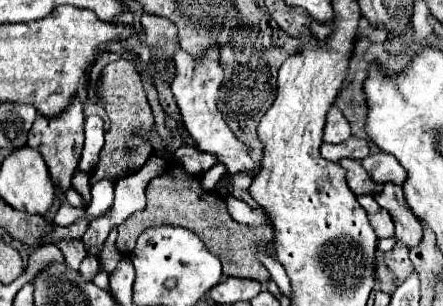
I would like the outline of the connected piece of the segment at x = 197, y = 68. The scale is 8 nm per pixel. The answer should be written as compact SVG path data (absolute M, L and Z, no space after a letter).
M211 46L211 50L205 50L201 54L201 58L193 58L185 50L177 48L173 60L175 60L177 72L175 72L175 78L171 82L171 90L173 90L173 96L175 96L177 106L181 110L185 128L195 138L197 148L203 152L215 154L217 160L223 162L231 174L237 174L243 170L245 172L257 172L261 168L261 162L251 158L249 148L235 138L231 128L223 120L221 110L217 108L217 90L219 90L221 80L223 80L223 70L219 66L219 48Z

